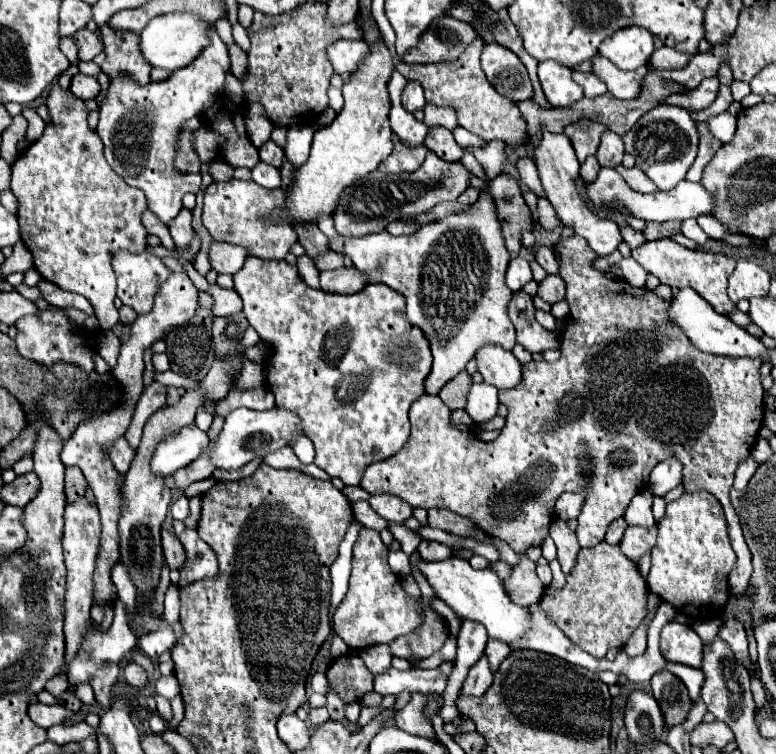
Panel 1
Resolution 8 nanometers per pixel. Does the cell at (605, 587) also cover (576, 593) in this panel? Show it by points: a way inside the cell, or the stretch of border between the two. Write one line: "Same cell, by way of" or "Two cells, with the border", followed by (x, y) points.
Same cell, by way of (581, 590)

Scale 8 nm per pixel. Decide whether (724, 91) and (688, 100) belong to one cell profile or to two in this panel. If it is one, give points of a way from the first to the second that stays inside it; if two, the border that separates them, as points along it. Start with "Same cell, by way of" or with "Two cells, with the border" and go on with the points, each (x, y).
Two cells, with the border (690, 111), (698, 112), (704, 110), (705, 108), (708, 108), (717, 99), (717, 94), (720, 85)

